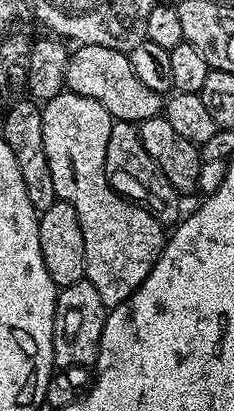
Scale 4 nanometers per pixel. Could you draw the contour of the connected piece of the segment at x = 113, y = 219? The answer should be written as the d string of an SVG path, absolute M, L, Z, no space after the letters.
M64 91L45 102L41 111L44 119L44 155L48 155L48 171L52 171L52 187L56 187L58 200L76 207L76 215L80 215L80 231L84 231L85 280L96 287L106 306L124 303L138 290L140 283L144 283L162 256L162 247L168 240L167 230L148 210L121 197L108 183L104 155L108 151L108 131L112 131L114 121L107 109L100 107L96 99Z

